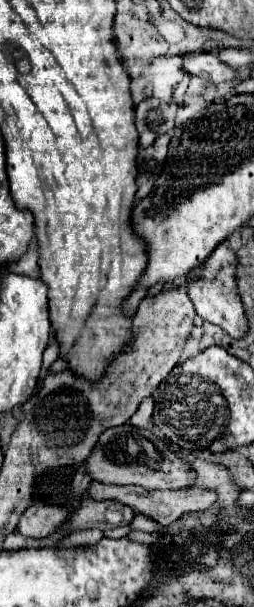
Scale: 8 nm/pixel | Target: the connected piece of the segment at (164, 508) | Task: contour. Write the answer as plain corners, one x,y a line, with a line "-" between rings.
96,481
90,485
88,495
90,495
92,499
98,499
98,501
102,501
102,499
118,499
120,503
132,507
136,513
142,513
142,515
146,515
146,517
158,521
160,525
170,525
170,523
174,523
176,519
180,519
182,515
186,515
186,513
204,511
204,509
208,509
208,507
216,501
216,497
218,497
218,493
216,493
214,489
200,489
200,487
182,489
182,491
170,491
170,489
166,489
166,491
148,491
148,489
138,487
138,485
124,485
124,487
118,487
118,485
102,485
102,483
96,483

